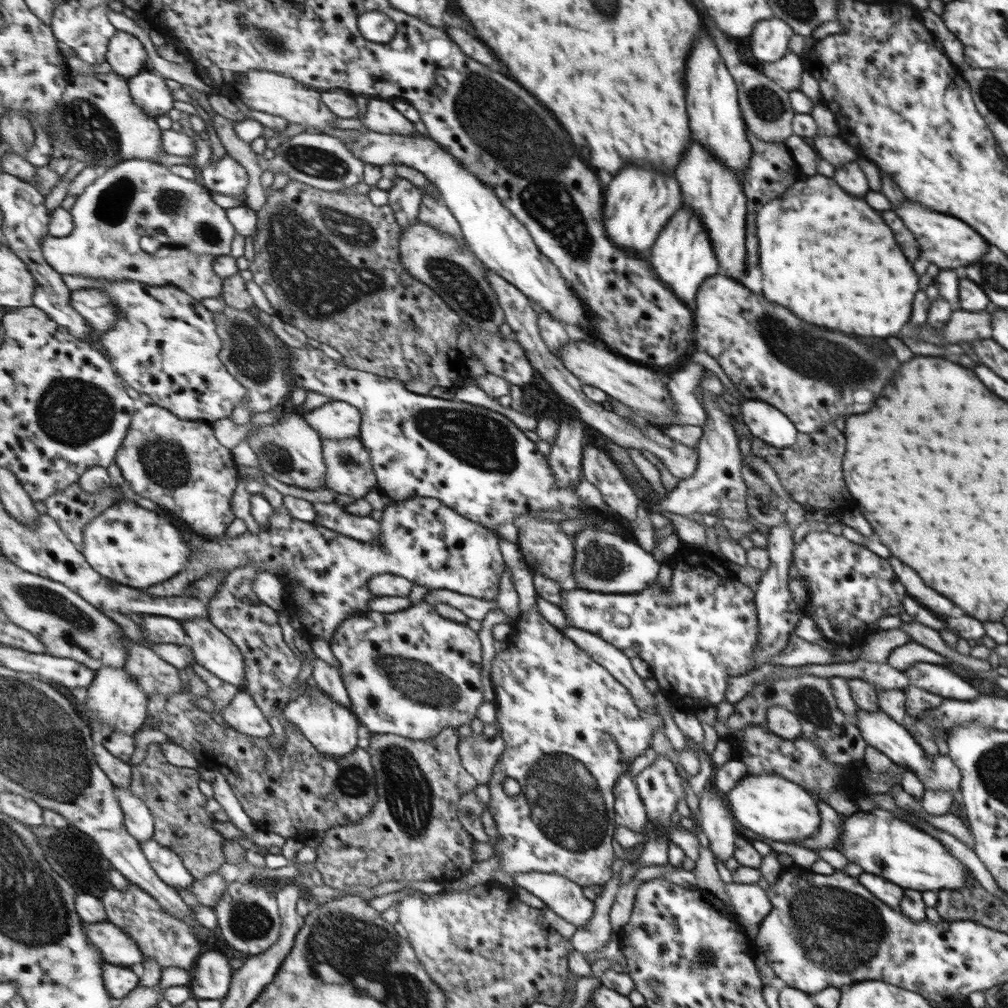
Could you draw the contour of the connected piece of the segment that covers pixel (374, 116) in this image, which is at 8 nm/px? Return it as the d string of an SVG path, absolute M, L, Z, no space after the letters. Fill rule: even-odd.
M371 97L366 113L361 119L369 129L384 135L412 136L420 130L390 100Z

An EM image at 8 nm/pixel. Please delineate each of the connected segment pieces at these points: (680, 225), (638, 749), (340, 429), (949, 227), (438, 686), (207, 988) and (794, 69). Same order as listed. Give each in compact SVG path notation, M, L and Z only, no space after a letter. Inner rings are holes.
M682 203L679 212L669 219L669 228L661 232L661 240L657 240L657 248L653 248L653 256L649 256L649 264L657 272L657 277L668 284L668 288L685 303L693 302L697 288L700 288L707 276L717 272L716 254L708 230L691 208Z
M535 603L533 608L527 612L522 612L521 616L516 620L515 630L512 632L511 639L508 641L509 646L495 655L491 661L491 683L495 692L495 703L497 708L497 722L501 727L499 733L505 740L505 754L497 766L497 772L493 774L493 780L489 782L488 788L493 792L493 796L489 801L487 809L491 811L493 818L496 820L501 840L496 846L499 849L499 859L503 863L497 872L494 872L493 882L501 884L504 887L516 888L516 875L518 872L556 872L578 884L579 886L597 886L601 887L609 880L611 874L611 864L613 864L613 848L611 848L611 832L613 832L613 796L611 788L616 787L617 780L620 775L627 770L627 766L631 764L633 758L644 755L650 749L651 737L655 731L663 732L664 725L661 720L661 714L658 712L643 712L633 700L631 693L612 676L599 662L594 661L583 649L576 645L569 637L566 637L560 629L551 624L545 616L541 614L538 604ZM513 778L521 784L523 790L519 796L507 796L503 785L505 780Z
M342 400L329 401L323 406L302 413L321 438L341 439L359 437L362 425L362 412L352 404Z
M903 200L903 204L900 202L895 214L903 220L907 230L915 236L915 240L919 244L919 258L913 262L913 268L917 268L917 274L923 274L929 264L935 264L939 270L953 268L957 271L955 266L973 264L973 262L981 260L983 255L988 252L988 244L984 237L979 236L973 228L969 228L967 224L963 224L957 218L943 216L939 212L931 212L927 208L921 208L919 204L907 202L907 200Z
M420 601L407 610L383 614L369 611L350 616L330 642L340 660L344 683L362 726L371 734L397 734L412 740L429 741L451 727L470 725L485 701L483 694L483 644L467 623L443 618L434 604Z
M219 950L201 954L195 968L190 972L190 995L197 999L224 1000L235 972L230 960Z
M787 51L779 60L772 63L762 63L759 72L764 73L769 80L776 81L785 92L798 90L801 73L806 69L799 55Z

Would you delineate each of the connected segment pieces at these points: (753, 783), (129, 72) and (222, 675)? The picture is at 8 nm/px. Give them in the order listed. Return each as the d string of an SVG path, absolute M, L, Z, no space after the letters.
M773 774L745 775L726 793L730 813L742 828L777 842L808 840L820 823L816 801L804 788Z
M118 30L109 44L107 62L114 72L130 78L150 66L150 55L140 38L128 30Z
M209 618L182 621L192 640L195 662L221 680L241 689L245 680L245 663L241 649Z

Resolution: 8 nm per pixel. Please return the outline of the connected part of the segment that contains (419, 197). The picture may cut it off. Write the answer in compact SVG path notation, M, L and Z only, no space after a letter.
M396 175L389 189L389 205L396 211L396 220L405 228L419 223L420 208L426 195L408 178Z

